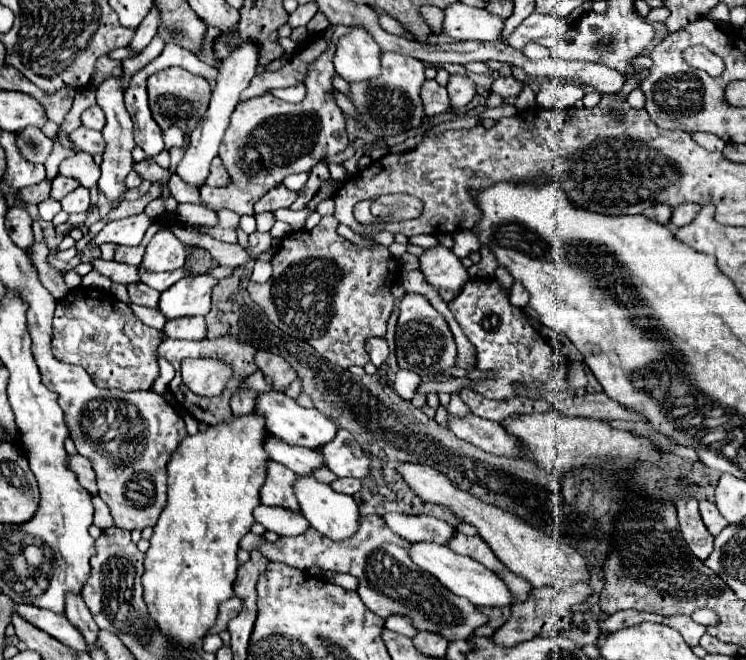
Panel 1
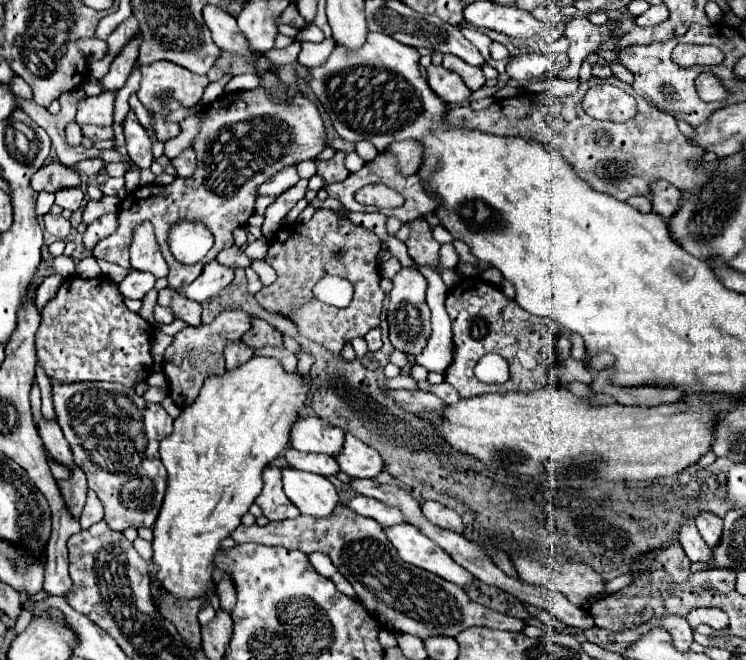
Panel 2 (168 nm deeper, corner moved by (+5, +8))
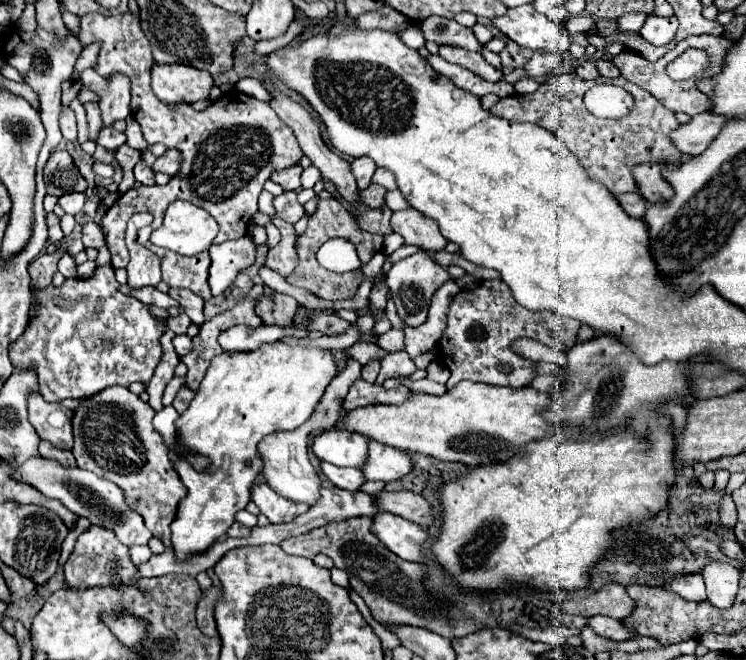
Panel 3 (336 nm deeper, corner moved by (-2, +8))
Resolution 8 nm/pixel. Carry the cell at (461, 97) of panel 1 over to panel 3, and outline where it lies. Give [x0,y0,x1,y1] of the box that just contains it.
[438,46,502,82]

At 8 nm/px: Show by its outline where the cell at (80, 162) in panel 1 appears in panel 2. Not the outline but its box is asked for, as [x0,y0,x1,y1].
[65,124,81,146]

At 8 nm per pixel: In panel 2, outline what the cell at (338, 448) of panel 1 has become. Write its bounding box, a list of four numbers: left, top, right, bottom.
[335,434,383,478]

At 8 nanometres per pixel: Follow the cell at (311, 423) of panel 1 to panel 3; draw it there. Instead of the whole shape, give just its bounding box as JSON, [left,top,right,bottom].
[312,428,368,468]

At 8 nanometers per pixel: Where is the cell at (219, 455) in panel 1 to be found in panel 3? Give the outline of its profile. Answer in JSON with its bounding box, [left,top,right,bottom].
[172,342,338,558]

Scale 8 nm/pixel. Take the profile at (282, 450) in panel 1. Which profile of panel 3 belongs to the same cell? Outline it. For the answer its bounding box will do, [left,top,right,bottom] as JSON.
[322,464,366,492]

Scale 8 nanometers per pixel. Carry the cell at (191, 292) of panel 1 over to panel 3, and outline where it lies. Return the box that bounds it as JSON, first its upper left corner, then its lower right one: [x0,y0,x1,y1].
[210,236,256,296]

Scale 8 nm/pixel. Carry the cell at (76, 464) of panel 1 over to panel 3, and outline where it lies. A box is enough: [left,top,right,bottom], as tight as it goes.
[28,394,72,450]

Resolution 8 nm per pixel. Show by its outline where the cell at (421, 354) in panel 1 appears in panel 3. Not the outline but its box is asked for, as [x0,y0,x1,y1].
[386,250,450,326]

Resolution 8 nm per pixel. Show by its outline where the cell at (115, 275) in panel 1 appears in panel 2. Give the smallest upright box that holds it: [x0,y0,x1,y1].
[119,270,155,300]

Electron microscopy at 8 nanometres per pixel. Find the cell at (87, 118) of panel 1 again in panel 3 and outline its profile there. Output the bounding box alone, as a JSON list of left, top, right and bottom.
[84,102,100,142]

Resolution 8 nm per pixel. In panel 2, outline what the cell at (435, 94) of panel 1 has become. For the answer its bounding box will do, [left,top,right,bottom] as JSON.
[427,66,469,104]

